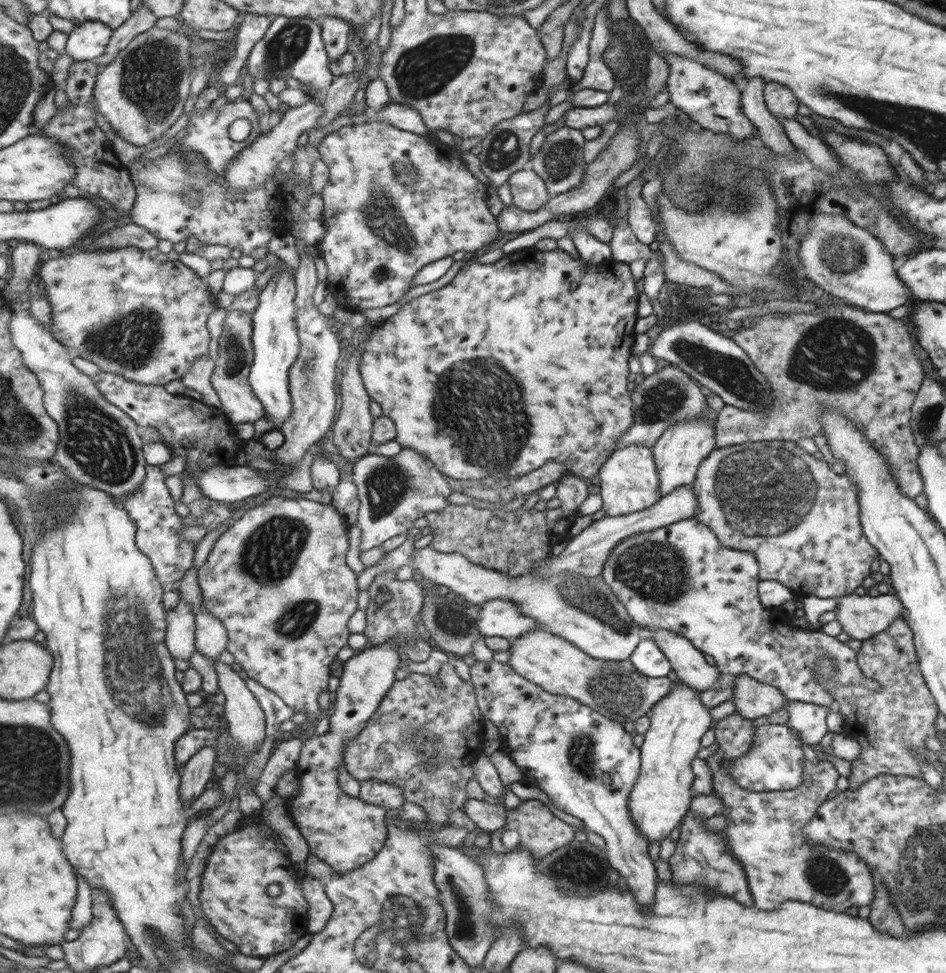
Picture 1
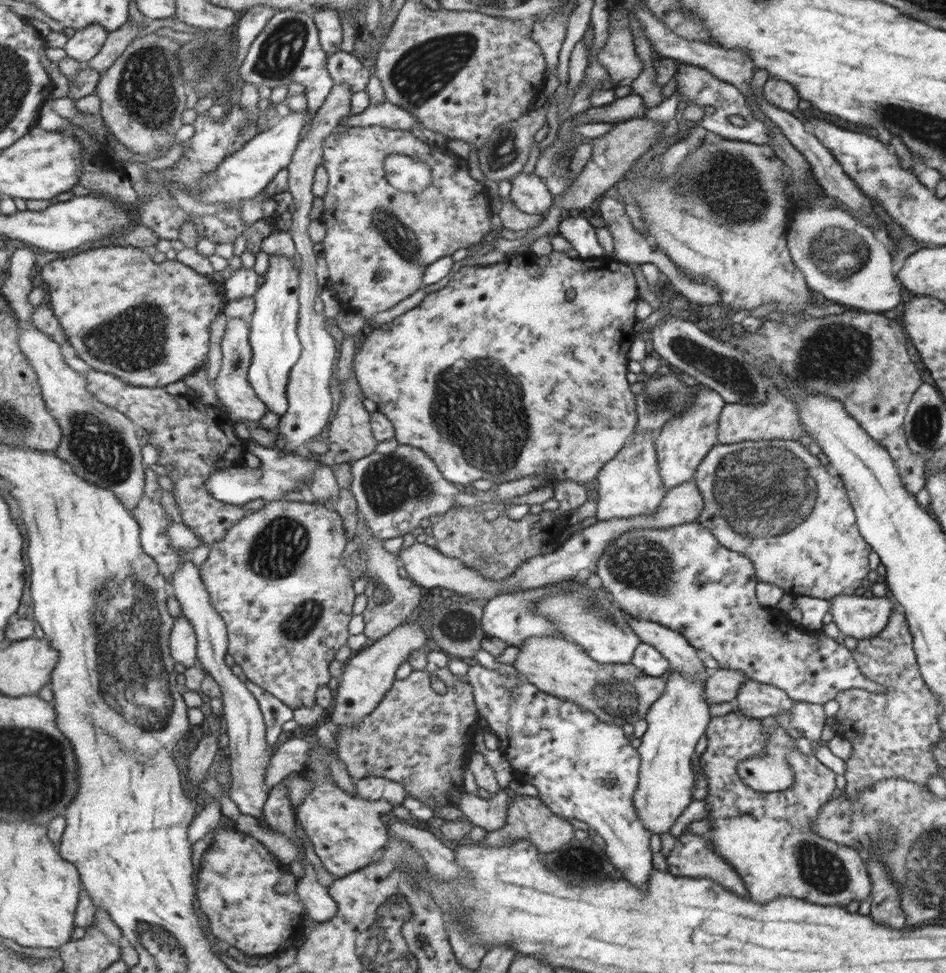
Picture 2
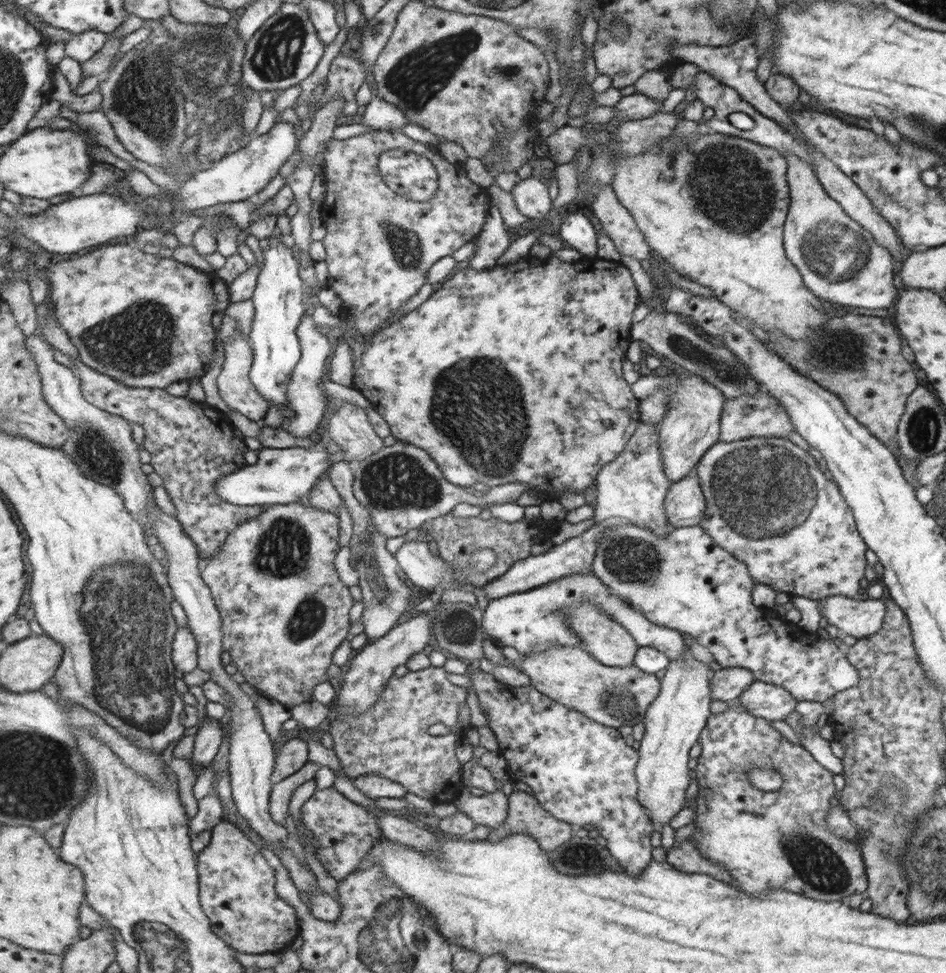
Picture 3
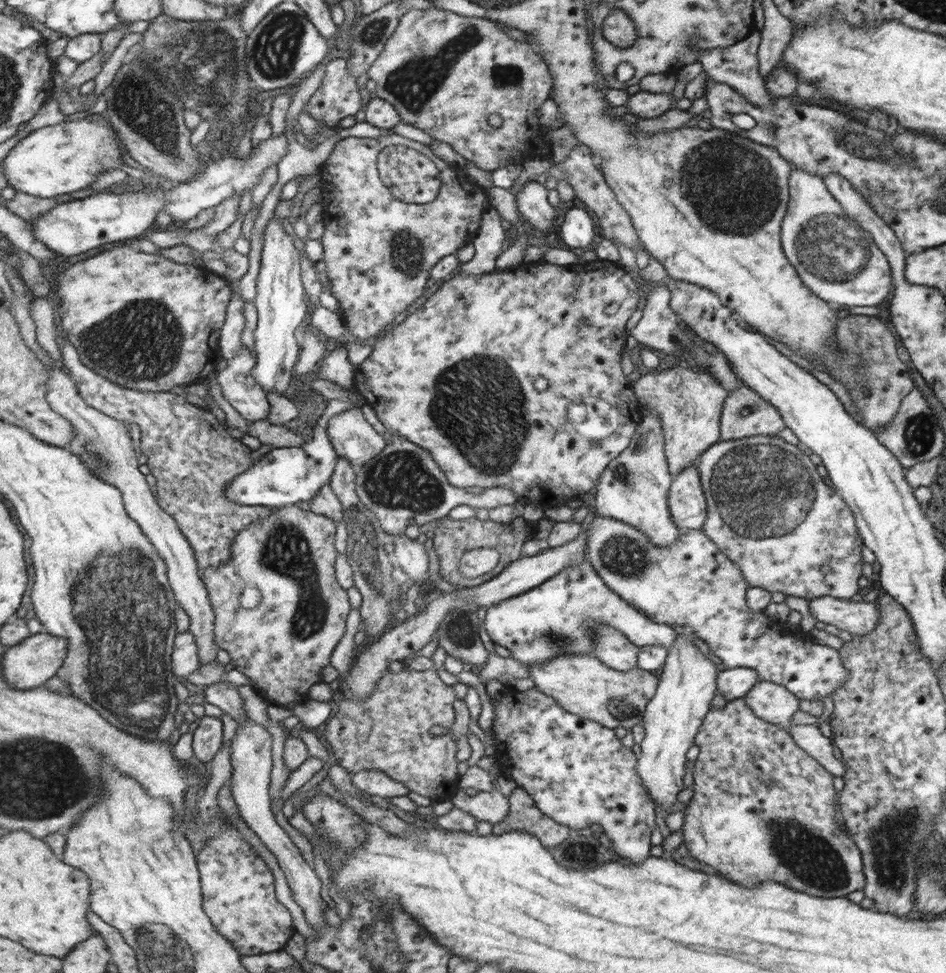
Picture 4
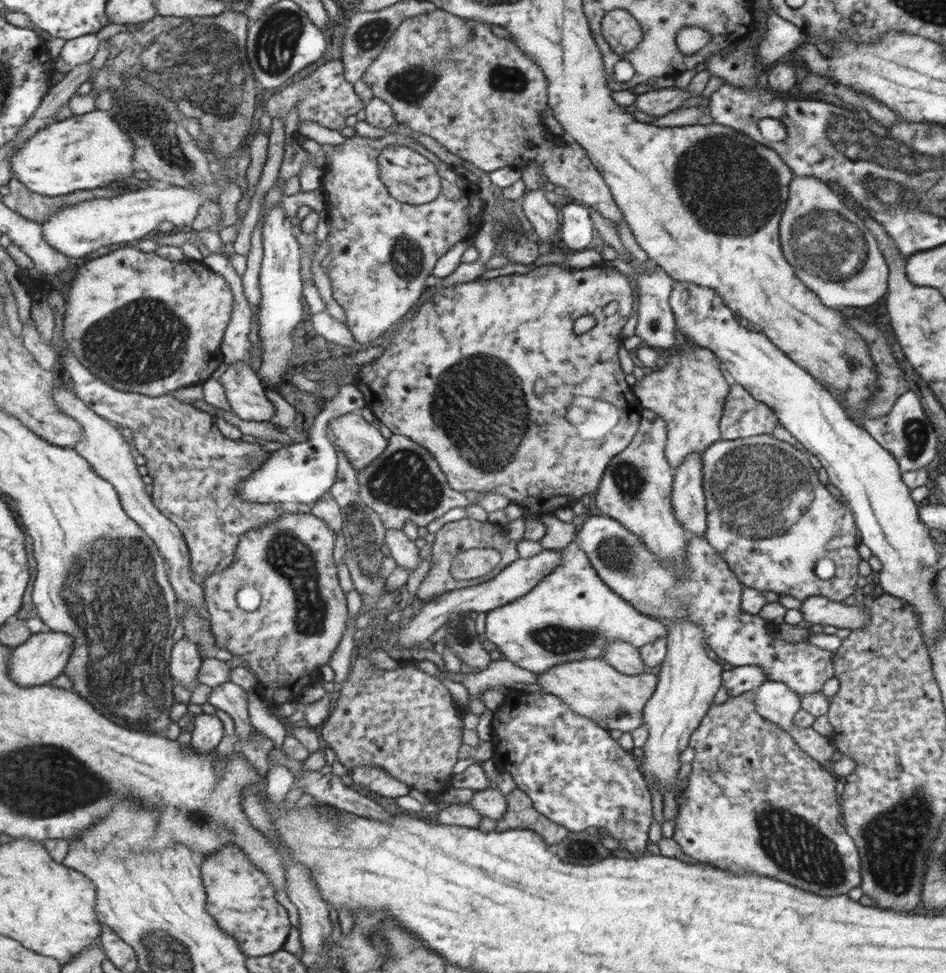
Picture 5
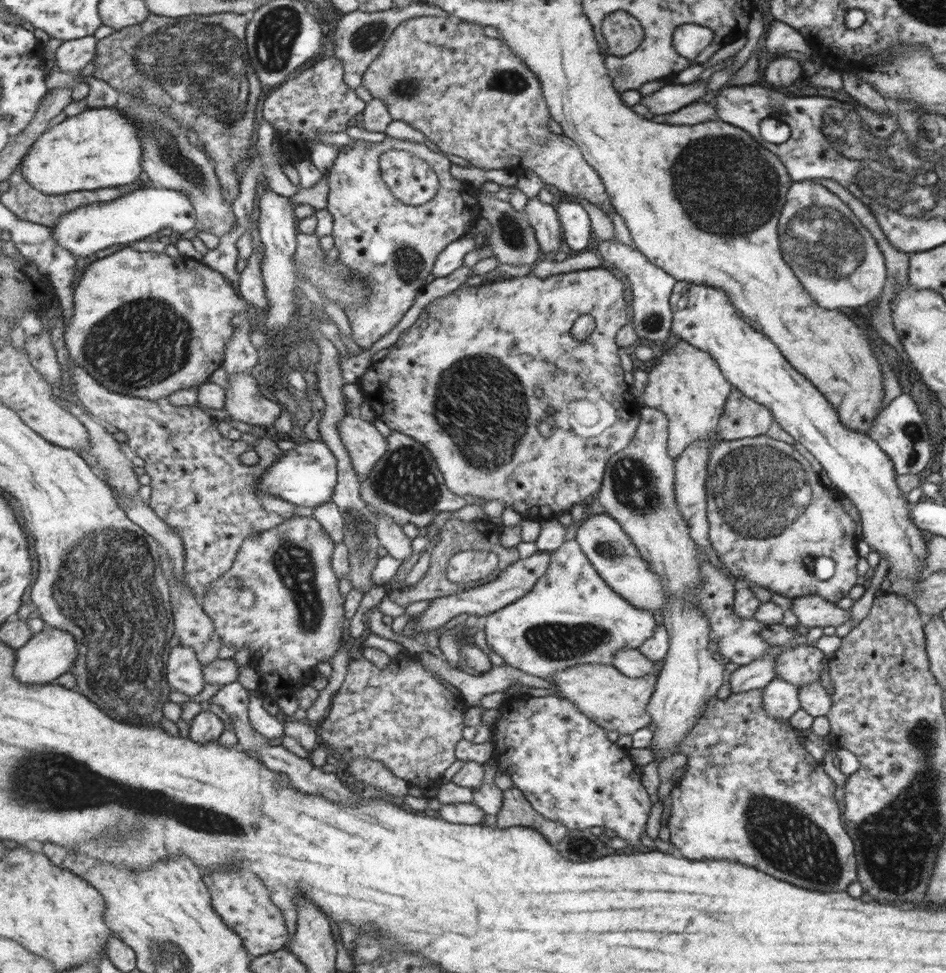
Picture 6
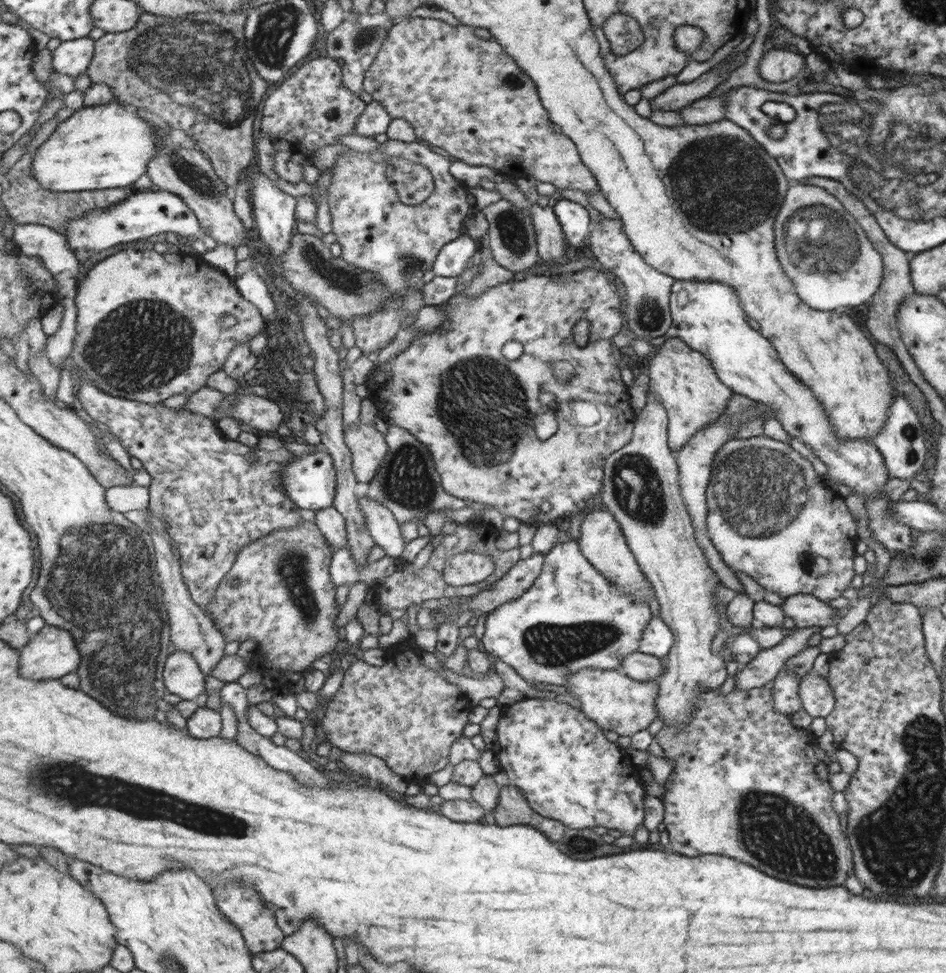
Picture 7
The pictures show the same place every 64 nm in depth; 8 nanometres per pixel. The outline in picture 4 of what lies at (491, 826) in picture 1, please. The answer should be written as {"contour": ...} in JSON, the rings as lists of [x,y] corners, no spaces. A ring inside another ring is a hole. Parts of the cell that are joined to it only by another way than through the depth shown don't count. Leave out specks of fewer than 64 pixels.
{"contour":[[[499,790],[476,792],[467,796],[464,791],[453,796],[453,808],[456,812],[465,812],[475,820],[485,820],[492,825],[498,823],[508,811],[508,797]]]}

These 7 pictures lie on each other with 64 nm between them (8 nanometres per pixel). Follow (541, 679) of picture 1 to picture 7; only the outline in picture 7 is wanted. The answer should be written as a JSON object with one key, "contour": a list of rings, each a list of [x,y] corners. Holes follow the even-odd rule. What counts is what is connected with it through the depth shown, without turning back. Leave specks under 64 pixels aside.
{"contour":[[[582,668],[566,678],[566,691],[577,696],[580,712],[594,722],[603,731],[611,731],[620,736],[631,737],[645,731],[658,718],[655,709],[658,698],[658,683],[655,680],[631,680],[620,670]]]}

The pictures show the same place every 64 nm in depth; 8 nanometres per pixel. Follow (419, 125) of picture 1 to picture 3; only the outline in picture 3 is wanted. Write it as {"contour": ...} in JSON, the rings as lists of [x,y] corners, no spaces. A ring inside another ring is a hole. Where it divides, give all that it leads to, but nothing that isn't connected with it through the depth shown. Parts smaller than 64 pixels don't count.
{"contour":[[[377,96],[360,109],[361,122],[365,126],[383,131],[397,131],[403,124],[409,123],[405,115],[395,106]]]}

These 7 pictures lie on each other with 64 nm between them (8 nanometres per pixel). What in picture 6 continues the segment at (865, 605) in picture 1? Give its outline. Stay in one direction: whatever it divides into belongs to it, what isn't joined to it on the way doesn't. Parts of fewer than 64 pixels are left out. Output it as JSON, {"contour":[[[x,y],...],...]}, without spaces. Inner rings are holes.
{"contour":[[[805,595],[790,599],[790,609],[798,620],[797,628],[803,630],[819,626],[839,626],[849,618],[849,609],[844,610],[821,596]]]}

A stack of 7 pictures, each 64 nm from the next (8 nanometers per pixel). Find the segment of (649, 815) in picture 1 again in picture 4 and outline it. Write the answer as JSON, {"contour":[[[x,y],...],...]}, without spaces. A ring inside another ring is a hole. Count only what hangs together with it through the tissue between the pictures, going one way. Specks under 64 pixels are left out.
{"contour":[[[689,628],[674,634],[674,643],[666,651],[666,660],[661,668],[661,678],[650,703],[645,706],[642,716],[644,736],[639,743],[638,764],[635,772],[646,788],[648,797],[653,799],[664,811],[675,802],[681,790],[685,752],[693,744],[693,736],[709,714],[711,698],[715,696],[715,674],[717,668],[693,646],[695,634]]]}

